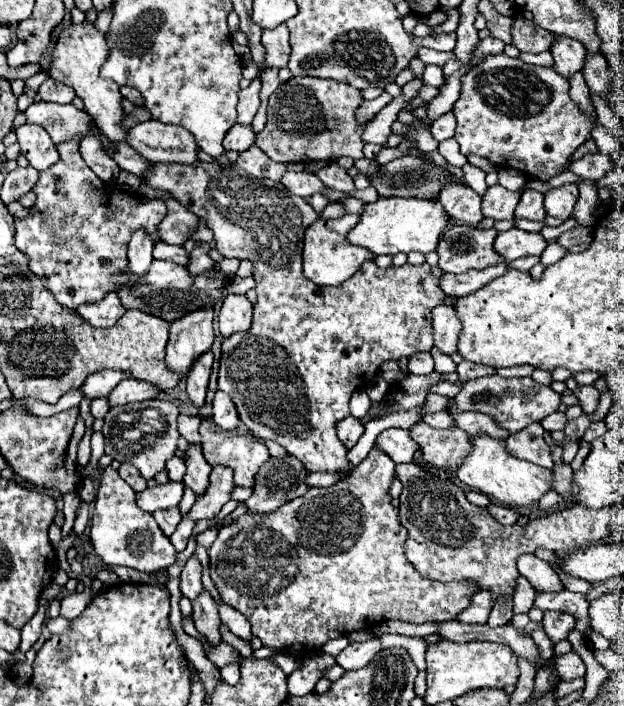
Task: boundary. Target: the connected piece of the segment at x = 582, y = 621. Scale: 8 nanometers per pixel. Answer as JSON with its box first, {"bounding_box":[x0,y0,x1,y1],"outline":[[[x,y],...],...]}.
{"bounding_box":[534,590,590,636],"outline":[[[570,590],[538,594],[534,598],[534,608],[570,612],[576,618],[576,630],[580,630],[584,636],[590,636],[590,616],[588,616],[588,602],[584,594],[576,594]]]}

